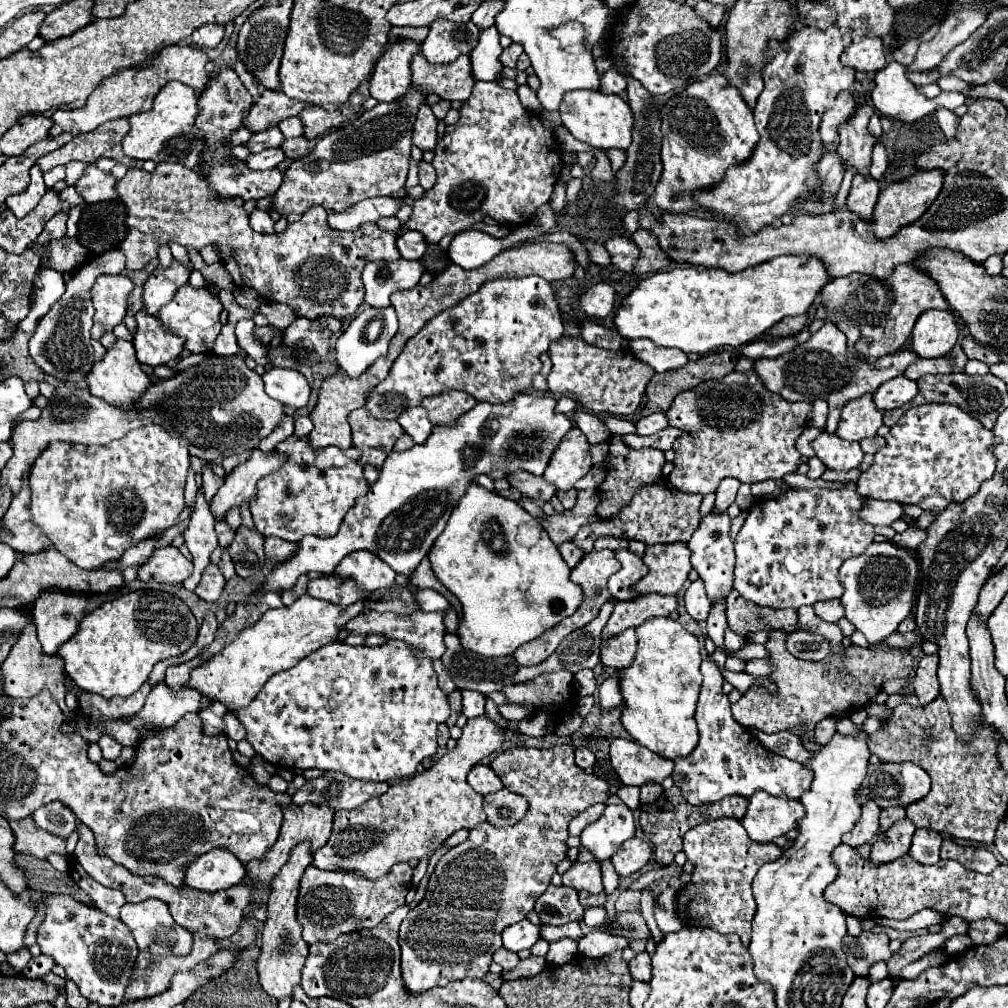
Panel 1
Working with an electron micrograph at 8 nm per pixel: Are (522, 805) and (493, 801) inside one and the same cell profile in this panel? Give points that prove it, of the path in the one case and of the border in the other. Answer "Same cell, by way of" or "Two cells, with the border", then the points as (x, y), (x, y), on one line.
Same cell, by way of (508, 801)

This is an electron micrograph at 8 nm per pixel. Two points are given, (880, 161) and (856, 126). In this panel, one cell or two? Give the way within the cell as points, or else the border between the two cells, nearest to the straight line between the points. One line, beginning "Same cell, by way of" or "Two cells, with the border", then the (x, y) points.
Two cells, with the border (870, 176), (869, 169), (871, 166), (873, 148), (880, 139)

